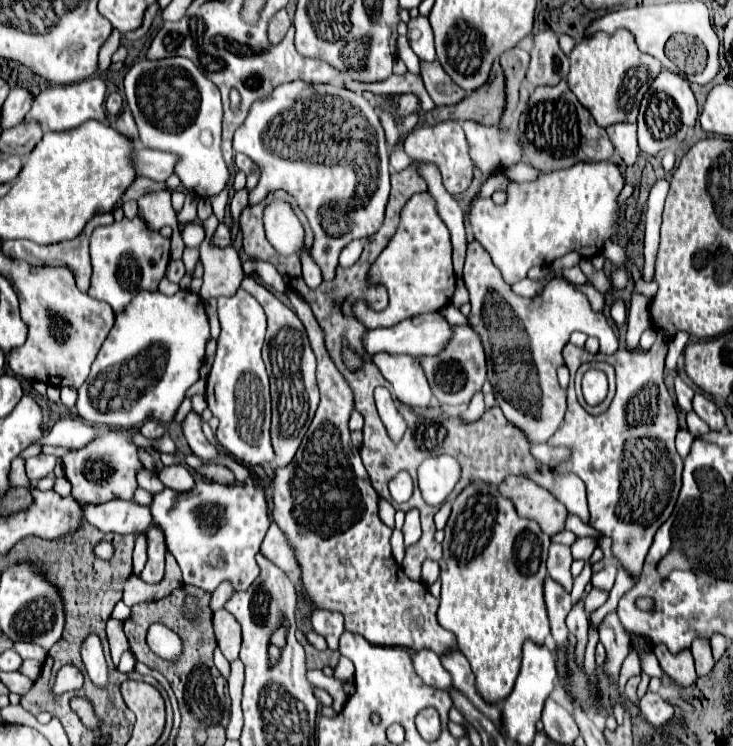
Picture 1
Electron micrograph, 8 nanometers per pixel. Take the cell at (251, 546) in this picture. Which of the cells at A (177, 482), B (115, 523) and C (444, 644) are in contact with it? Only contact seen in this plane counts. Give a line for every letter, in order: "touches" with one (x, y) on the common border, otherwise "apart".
A: touches (181, 491)
B: touches (151, 514)
C: touches (270, 514)

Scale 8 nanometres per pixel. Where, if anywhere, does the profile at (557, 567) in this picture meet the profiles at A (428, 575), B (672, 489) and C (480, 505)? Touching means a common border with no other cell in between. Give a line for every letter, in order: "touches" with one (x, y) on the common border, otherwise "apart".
A: apart
B: apart
C: touches (546, 560)

